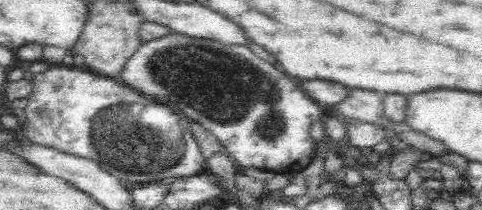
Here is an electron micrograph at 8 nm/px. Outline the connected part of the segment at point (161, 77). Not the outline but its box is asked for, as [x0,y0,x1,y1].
[117,32,319,175]

